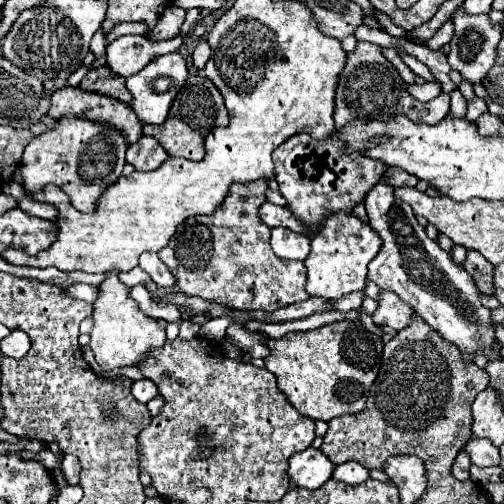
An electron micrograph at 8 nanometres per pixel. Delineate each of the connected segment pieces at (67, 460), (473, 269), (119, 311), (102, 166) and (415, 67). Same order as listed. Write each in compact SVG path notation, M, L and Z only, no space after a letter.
M64 454L64 460L60 464L60 470L64 474L64 478L68 480L68 484L78 484L78 474L80 474L80 462L76 456L72 454Z
M468 250L468 256L466 256L466 264L464 268L472 274L478 290L486 296L494 296L494 282L492 282L492 276L494 276L494 266L478 252L474 250Z
M110 270L108 278L98 286L100 296L94 302L94 328L90 332L90 350L94 352L94 358L98 366L104 372L118 370L124 366L136 366L142 362L154 348L164 346L166 332L154 322L154 318L146 316L138 304L128 296L128 286L124 286L116 278L118 270Z
M64 116L58 120L54 130L36 136L26 146L20 162L22 186L32 196L44 190L46 184L56 184L70 196L70 202L76 210L92 212L96 210L96 202L100 200L104 190L122 176L122 168L126 164L126 148L128 142L110 126Z
M398 53L404 63L416 74L427 81L437 81L435 77L431 74L430 70L428 67L421 63L420 61L416 60L413 56L407 55L407 54L400 54Z

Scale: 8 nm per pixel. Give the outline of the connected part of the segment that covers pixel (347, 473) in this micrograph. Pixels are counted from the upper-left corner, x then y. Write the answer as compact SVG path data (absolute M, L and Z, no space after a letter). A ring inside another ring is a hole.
M344 462L344 464L336 466L332 478L338 482L344 482L344 484L350 484L350 486L360 486L368 480L368 470L364 466L360 466L358 462Z

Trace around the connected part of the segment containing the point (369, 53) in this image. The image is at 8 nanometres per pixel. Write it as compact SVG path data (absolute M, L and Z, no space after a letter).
M360 40L356 50L348 54L346 66L338 78L334 122L336 122L336 130L342 130L348 122L354 122L356 118L368 122L368 118L392 118L392 114L404 114L406 118L412 118L412 122L438 124L448 114L448 108L450 108L448 94L442 94L430 102L418 102L408 92L408 86L400 78L398 70L386 60L382 48Z

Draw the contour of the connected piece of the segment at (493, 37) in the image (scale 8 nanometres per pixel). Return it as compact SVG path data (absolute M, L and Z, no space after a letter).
M462 8L456 10L452 20L454 20L454 26L456 26L456 34L454 34L452 42L450 42L452 52L448 54L448 62L450 62L452 70L458 70L462 74L464 80L468 80L472 84L478 84L478 82L482 82L486 78L488 70L494 66L496 46L498 46L500 36L502 36L502 26L490 24L486 14L482 14L482 16L464 14Z

